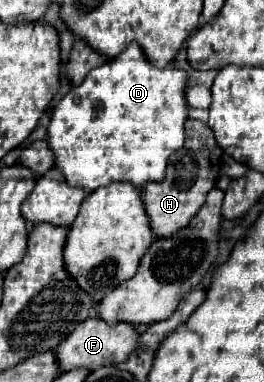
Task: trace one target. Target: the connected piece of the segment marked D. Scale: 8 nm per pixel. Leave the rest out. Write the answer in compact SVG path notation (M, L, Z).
M136 42L114 60L90 70L80 86L74 86L52 110L48 124L48 146L54 152L54 166L62 172L68 186L78 186L86 194L112 182L130 182L142 188L146 182L160 182L164 178L168 156L184 146L186 114L186 72L176 68L156 68L148 64L144 52Z

